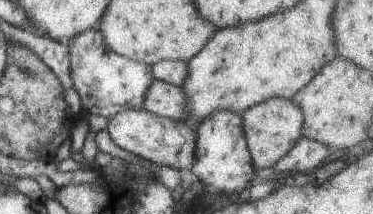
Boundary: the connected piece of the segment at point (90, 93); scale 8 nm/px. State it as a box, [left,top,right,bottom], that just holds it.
[66,26,154,119]

